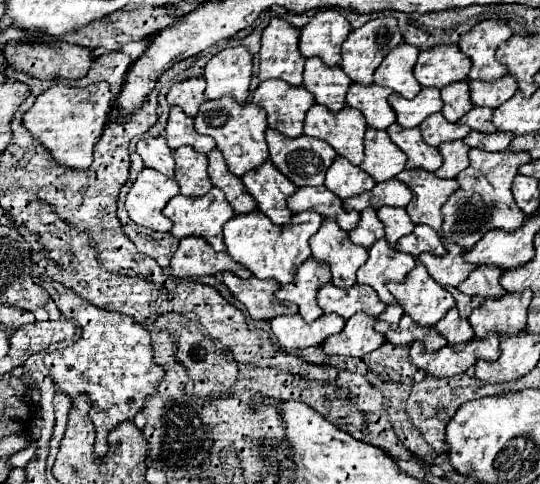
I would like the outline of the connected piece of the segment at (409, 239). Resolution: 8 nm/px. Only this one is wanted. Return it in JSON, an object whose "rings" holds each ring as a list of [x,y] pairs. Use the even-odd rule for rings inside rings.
{"rings":[[[418,224],[412,234],[400,238],[400,242],[396,244],[396,248],[400,252],[412,254],[412,256],[418,256],[422,252],[436,254],[436,256],[444,256],[446,254],[446,248],[442,244],[440,234],[436,230],[432,230],[430,226],[424,226],[424,224]]]}

